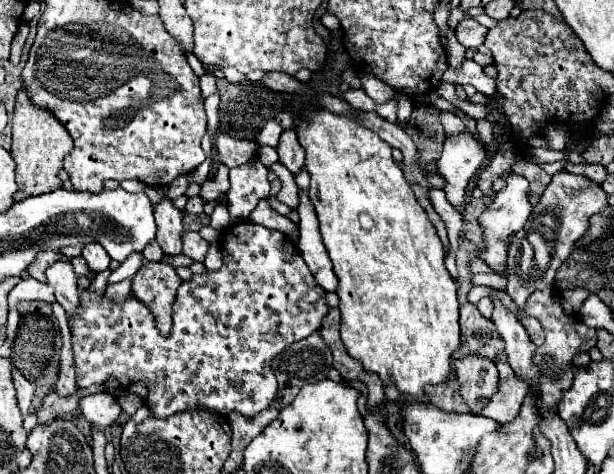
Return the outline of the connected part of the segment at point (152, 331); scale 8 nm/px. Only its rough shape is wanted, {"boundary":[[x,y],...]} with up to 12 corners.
{"boundary":[[238,223],[158,333],[88,289],[78,387],[254,417],[328,313],[284,233]]}

